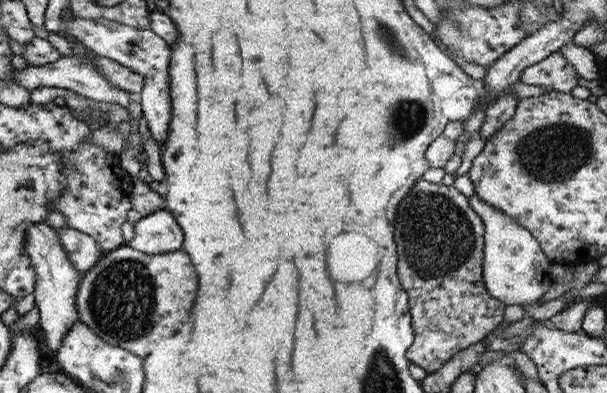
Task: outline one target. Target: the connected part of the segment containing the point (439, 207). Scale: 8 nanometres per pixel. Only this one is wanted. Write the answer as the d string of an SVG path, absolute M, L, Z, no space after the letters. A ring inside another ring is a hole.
M418 178L408 193L398 202L394 241L398 249L398 281L407 295L413 342L405 356L409 363L427 373L438 370L455 353L474 345L498 327L504 317L504 303L493 299L482 281L482 250L484 233L480 216L468 206L468 198L454 186L430 183Z

